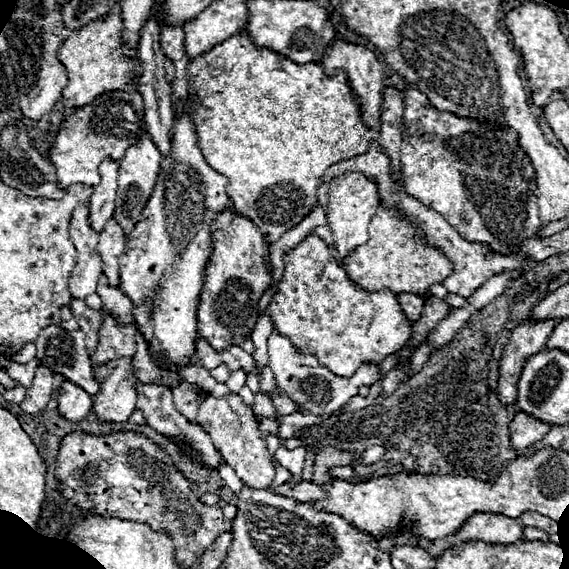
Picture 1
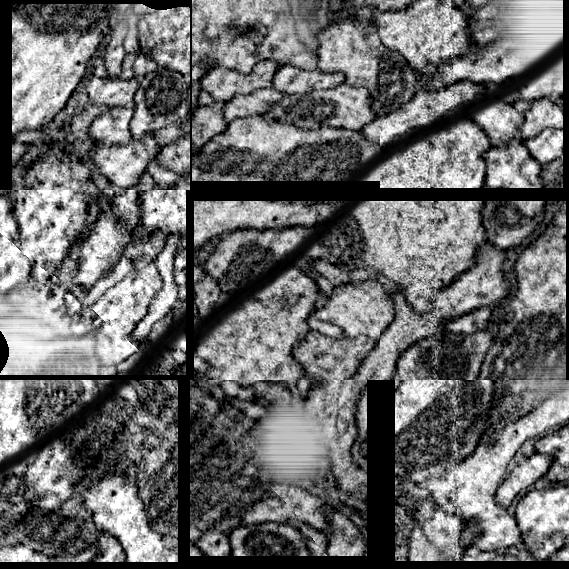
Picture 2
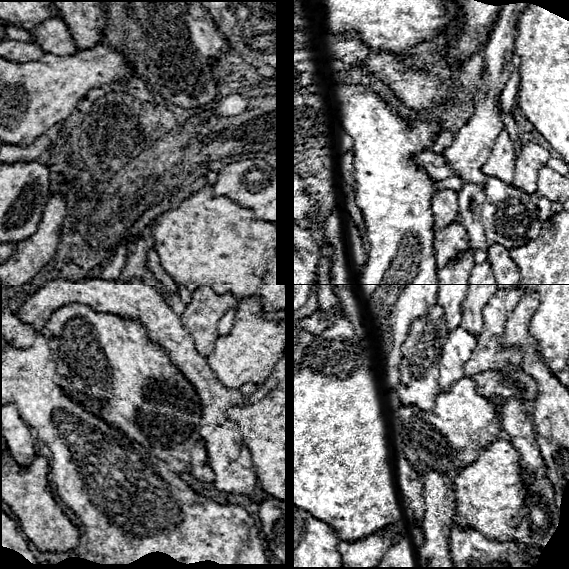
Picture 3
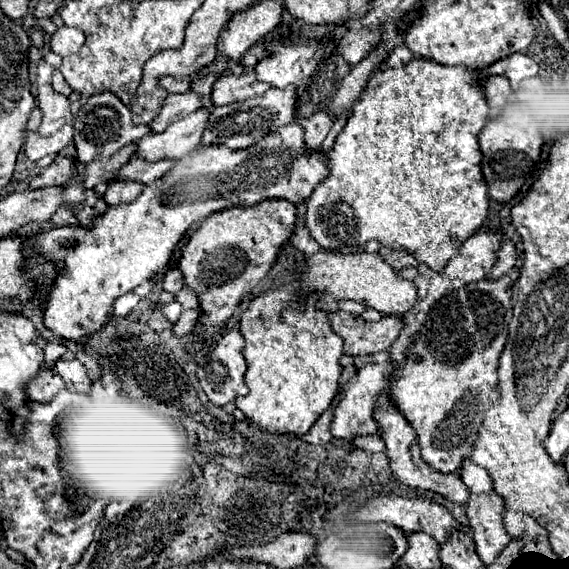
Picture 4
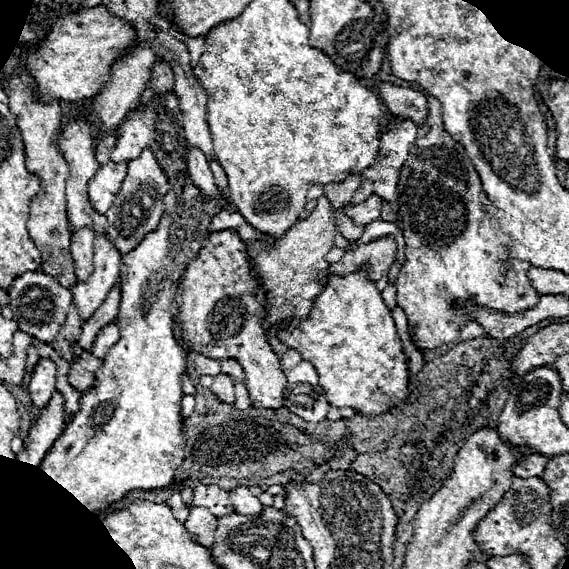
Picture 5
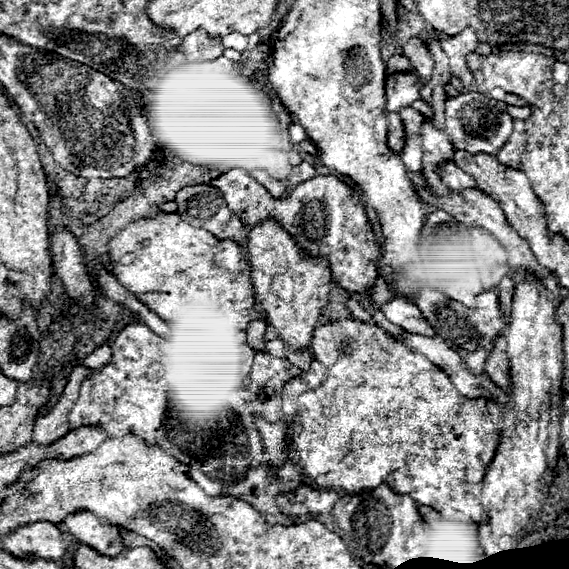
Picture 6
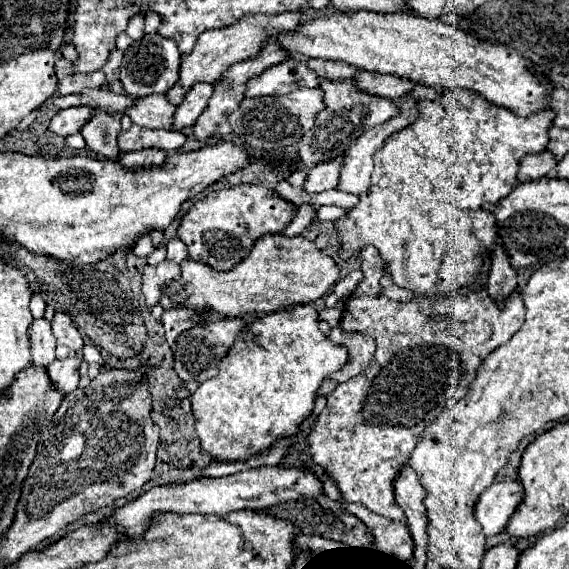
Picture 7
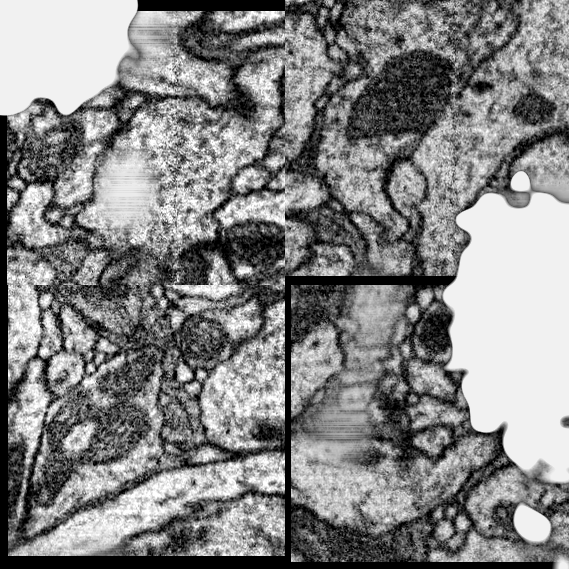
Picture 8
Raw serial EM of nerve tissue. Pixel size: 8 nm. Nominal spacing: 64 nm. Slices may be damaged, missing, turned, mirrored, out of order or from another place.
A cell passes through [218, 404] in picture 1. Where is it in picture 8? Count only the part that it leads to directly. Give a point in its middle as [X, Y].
[63, 372]

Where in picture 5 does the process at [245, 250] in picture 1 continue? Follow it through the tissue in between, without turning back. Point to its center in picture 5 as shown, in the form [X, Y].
[222, 306]

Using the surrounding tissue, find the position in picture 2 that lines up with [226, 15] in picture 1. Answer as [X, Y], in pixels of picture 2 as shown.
[494, 116]

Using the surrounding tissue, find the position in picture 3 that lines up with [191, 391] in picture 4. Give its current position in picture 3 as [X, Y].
[255, 147]

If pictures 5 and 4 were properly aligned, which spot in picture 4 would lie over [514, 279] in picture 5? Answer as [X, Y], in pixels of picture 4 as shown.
[448, 446]

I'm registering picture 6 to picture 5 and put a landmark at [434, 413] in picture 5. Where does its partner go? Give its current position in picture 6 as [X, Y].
[88, 268]

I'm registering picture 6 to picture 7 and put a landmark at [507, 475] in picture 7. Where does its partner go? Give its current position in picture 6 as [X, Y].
[126, 531]

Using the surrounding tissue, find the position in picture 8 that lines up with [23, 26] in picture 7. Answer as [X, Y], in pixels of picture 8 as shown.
[313, 303]

